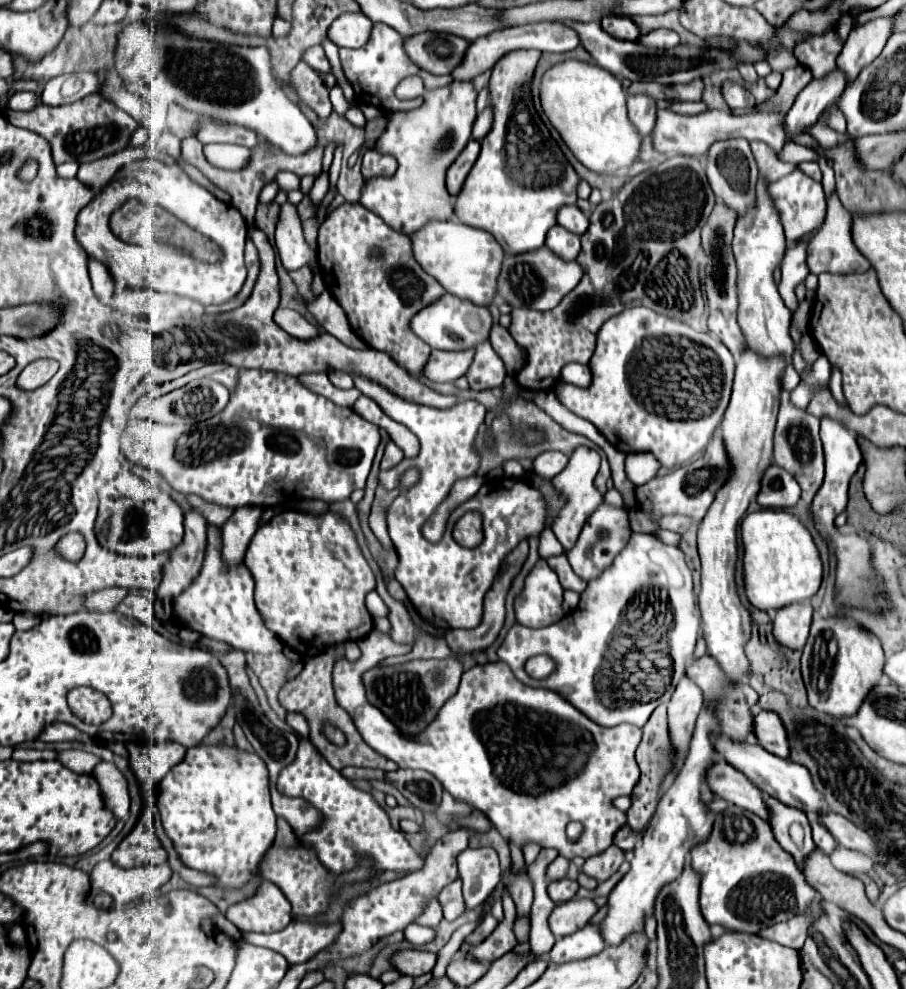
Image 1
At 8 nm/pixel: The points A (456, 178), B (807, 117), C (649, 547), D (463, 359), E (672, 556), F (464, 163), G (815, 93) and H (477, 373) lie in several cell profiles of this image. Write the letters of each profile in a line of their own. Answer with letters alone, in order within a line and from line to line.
A F
B G
C E
D
H

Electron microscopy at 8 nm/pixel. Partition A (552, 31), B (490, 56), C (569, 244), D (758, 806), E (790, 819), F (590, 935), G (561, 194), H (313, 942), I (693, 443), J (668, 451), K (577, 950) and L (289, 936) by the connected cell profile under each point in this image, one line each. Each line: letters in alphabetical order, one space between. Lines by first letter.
A B
C
D
E
F K
G
H L
I J

